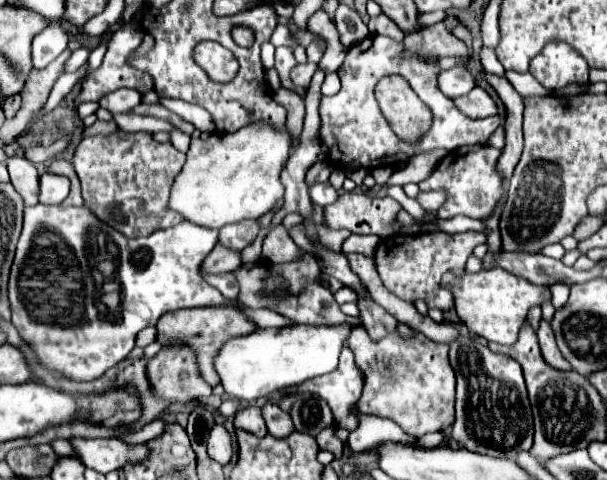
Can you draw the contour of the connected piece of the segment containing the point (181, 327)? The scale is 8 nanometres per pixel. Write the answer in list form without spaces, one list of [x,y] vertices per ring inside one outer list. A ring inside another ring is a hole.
[[[217,305],[217,307],[197,307],[197,309],[177,309],[171,313],[165,313],[159,321],[157,321],[157,341],[161,345],[167,343],[187,343],[197,351],[197,359],[199,359],[199,369],[201,375],[205,377],[205,381],[215,387],[221,383],[213,361],[217,357],[217,353],[221,351],[221,347],[233,339],[233,337],[243,337],[249,335],[257,329],[257,325],[239,309],[233,305]]]

